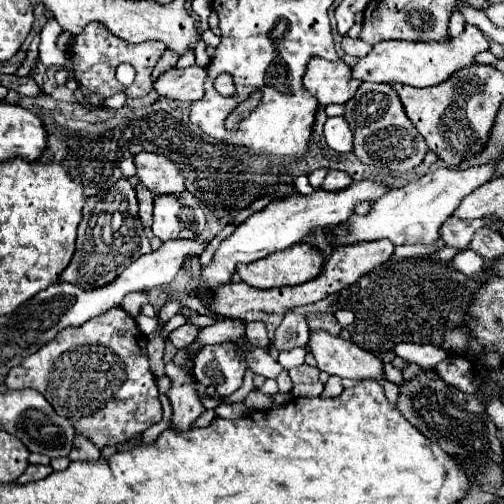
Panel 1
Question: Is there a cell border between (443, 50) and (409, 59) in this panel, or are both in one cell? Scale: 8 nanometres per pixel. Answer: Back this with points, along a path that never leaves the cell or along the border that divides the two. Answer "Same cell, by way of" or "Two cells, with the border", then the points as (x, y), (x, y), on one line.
Same cell, by way of (426, 51)

